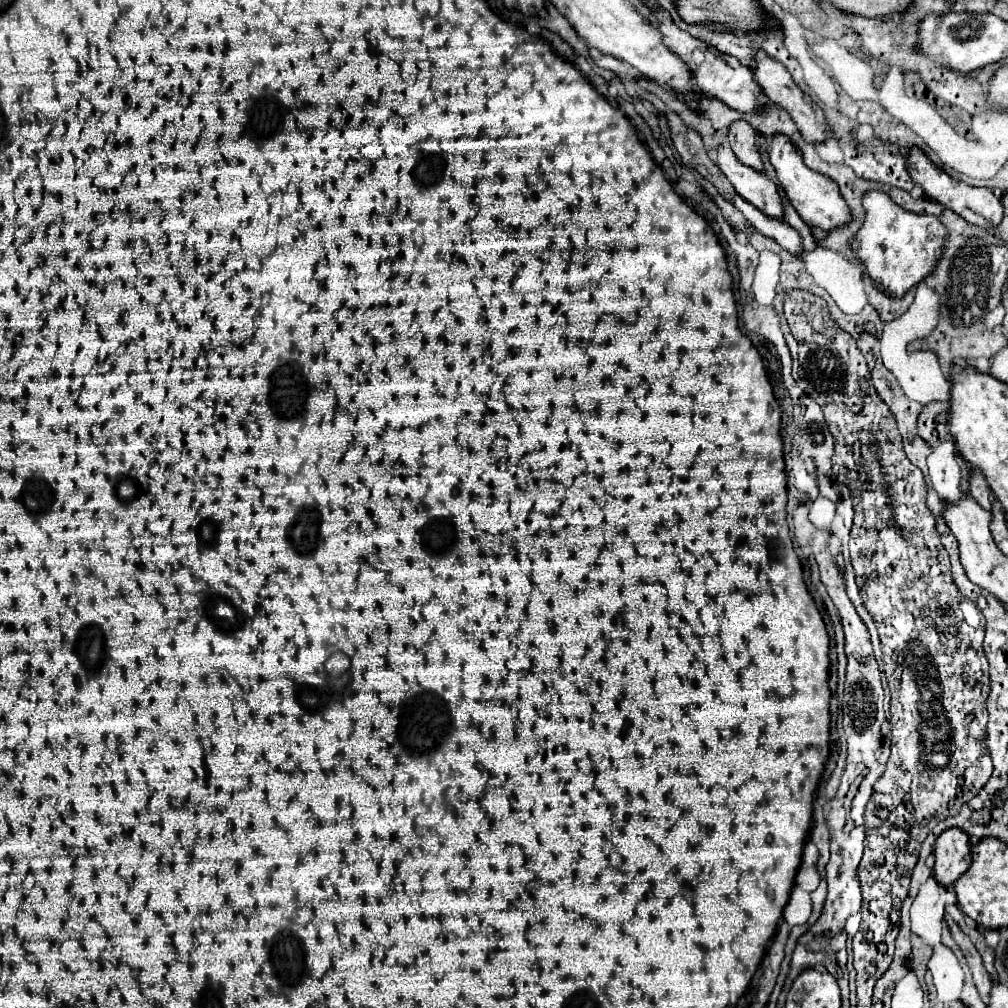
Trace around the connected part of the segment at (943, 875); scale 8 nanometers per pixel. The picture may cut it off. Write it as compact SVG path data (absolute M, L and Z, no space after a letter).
M952 827L946 829L934 843L934 879L942 887L954 885L958 877L966 873L970 867L970 843L968 835L964 835L960 829Z

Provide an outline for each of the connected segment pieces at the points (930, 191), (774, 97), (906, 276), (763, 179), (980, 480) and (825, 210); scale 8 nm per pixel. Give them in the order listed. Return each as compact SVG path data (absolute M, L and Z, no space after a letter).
M910 147L910 153L908 153L906 161L908 161L908 173L910 173L912 181L914 181L918 187L922 187L922 191L924 191L924 195L926 195L928 199L938 201L940 205L952 209L956 215L964 217L968 223L978 225L978 227L996 227L996 225L1002 221L1002 213L1004 213L1002 203L1000 203L1000 199L998 199L990 189L970 187L970 185L962 183L962 181L952 179L952 177L946 175L940 167L936 167L936 165L926 157L926 153L920 151L918 147Z
M756 49L756 61L752 61L752 73L756 77L756 83L760 85L760 89L764 91L764 95L778 107L786 109L792 117L792 121L796 123L796 127L800 129L802 137L808 143L820 143L826 137L830 137L830 127L828 125L818 125L816 123L816 115L814 109L806 103L804 99L804 91L794 83L794 79L790 77L790 73L784 69L784 65L780 65L778 61L772 61L772 57L764 57L764 53L760 53L760 49Z
M868 191L862 197L862 207L866 215L852 241L852 251L864 265L866 275L874 281L876 289L888 293L888 297L902 297L932 271L940 257L946 229L932 215L916 215L902 209L882 191Z
M718 145L714 155L716 165L728 177L728 181L732 183L732 187L740 197L750 201L764 215L782 219L782 201L778 189L764 173L754 171L748 165L742 165L728 145Z
M976 469L972 471L972 477L970 477L970 495L978 501L980 507L984 507L986 511L992 509L992 499L990 499L990 489L988 489L988 483L984 479L984 475Z
M780 133L772 135L770 143L766 147L766 153L768 153L768 159L770 159L772 167L776 169L778 181L784 187L784 193L786 193L790 205L798 211L798 215L802 217L804 223L820 227L822 231L830 231L834 227L844 225L850 219L850 209L848 209L846 201L842 199L842 195L838 191L838 185L830 177L808 169L804 165L802 157L800 157L800 151L796 149L796 145L788 137L784 137Z

